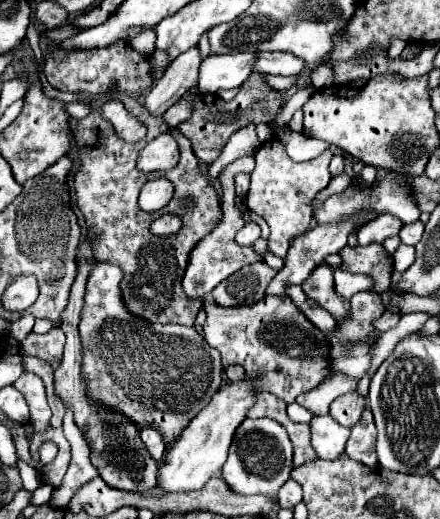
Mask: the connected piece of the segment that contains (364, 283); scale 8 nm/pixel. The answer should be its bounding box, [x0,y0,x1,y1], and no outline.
[334,269,374,297]

